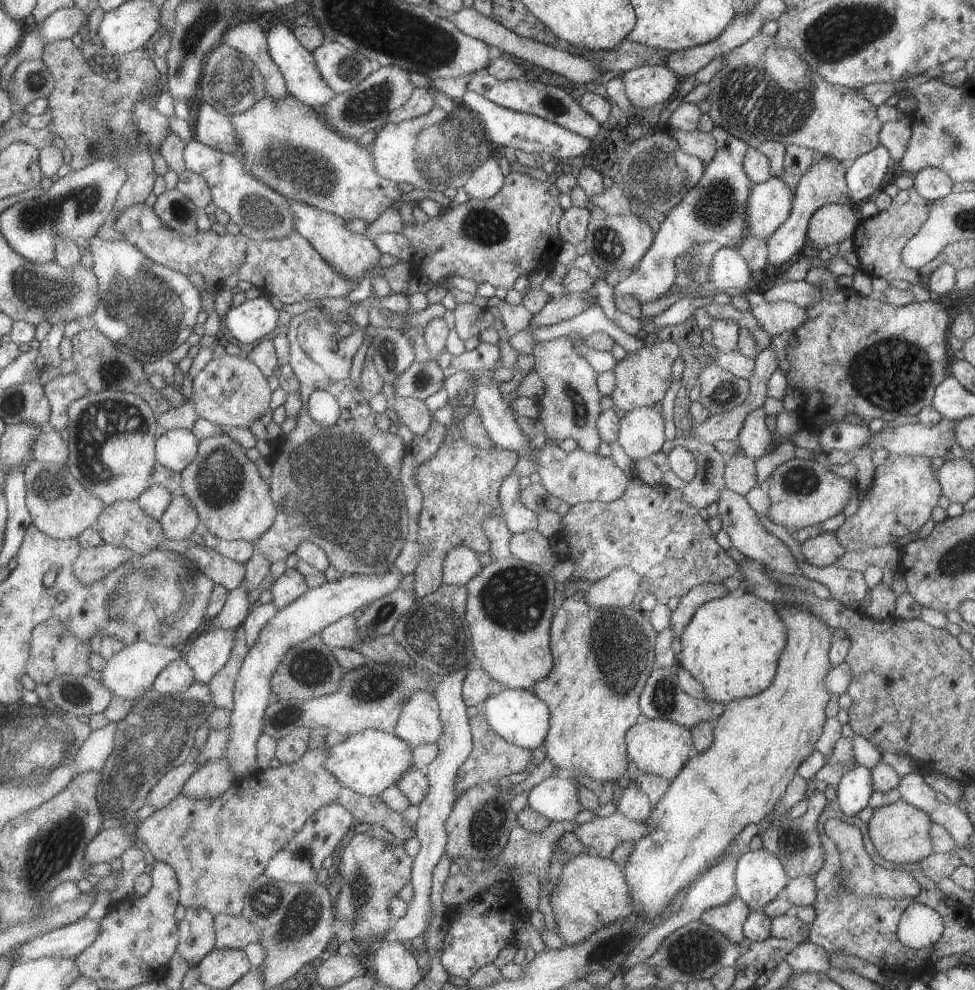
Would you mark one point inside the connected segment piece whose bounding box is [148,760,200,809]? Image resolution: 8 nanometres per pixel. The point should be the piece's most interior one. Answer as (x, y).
(171, 784)

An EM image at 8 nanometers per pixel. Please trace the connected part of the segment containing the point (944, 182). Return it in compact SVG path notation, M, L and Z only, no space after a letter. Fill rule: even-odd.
M933 167L918 170L911 177L913 181L912 187L929 202L948 195L954 183L945 171Z

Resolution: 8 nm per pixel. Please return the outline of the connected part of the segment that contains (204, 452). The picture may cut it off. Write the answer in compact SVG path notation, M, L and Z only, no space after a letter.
M227 431L220 435L213 435L212 437L207 437L206 439L200 440L200 452L197 455L196 460L193 461L192 464L181 473L181 478L182 481L180 492L187 495L192 500L192 503L199 511L202 523L207 528L209 534L221 537L222 539L228 541L248 540L249 542L253 542L253 540L259 539L261 535L264 535L269 529L272 528L273 523L276 521L276 518L280 512L279 507L275 506L275 504L273 504L273 500L271 500L271 489L269 488L269 483L267 480L263 479L261 474L259 474L257 464L255 464L255 461L252 462L249 460L249 456L247 456L247 449L241 446L238 441L231 438L231 436L228 436Z

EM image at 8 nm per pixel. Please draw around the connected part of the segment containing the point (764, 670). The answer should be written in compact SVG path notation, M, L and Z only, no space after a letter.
M727 593L701 604L681 631L677 665L683 667L703 687L705 699L722 706L733 699L747 698L765 690L776 673L777 659L786 641L786 628L774 606L751 593Z

